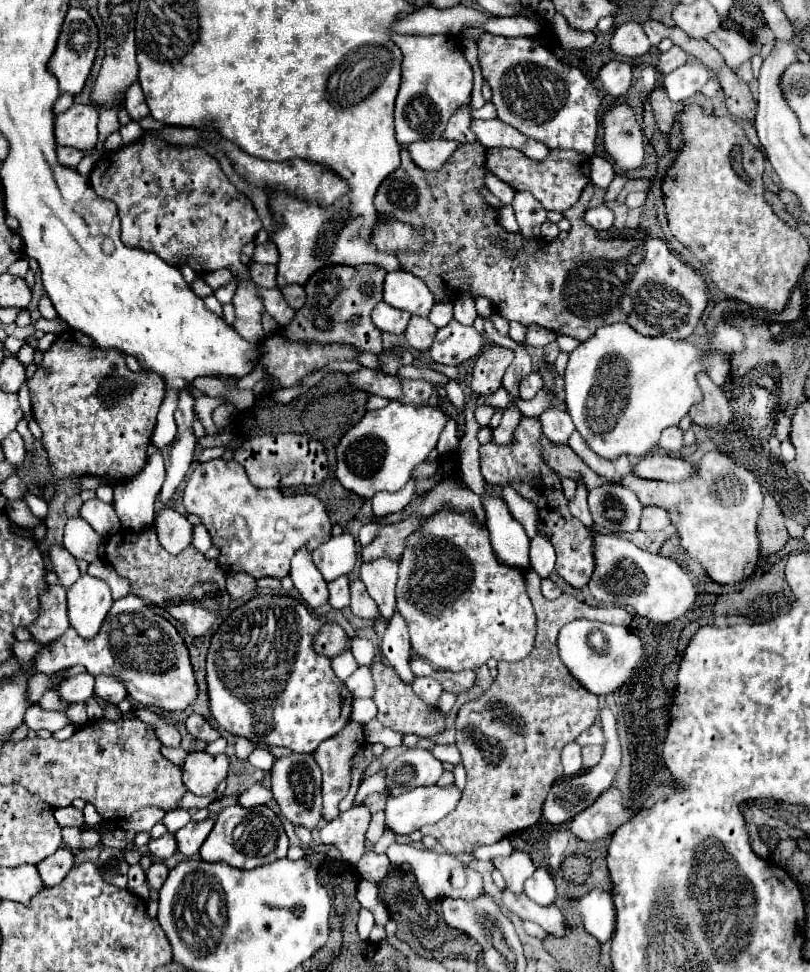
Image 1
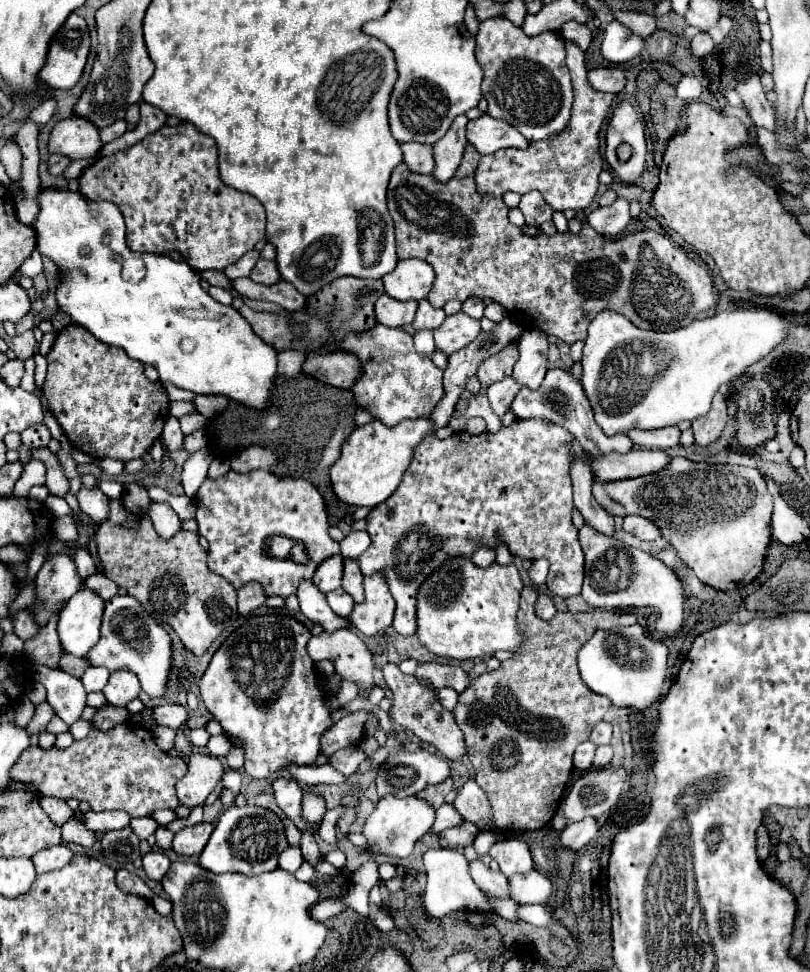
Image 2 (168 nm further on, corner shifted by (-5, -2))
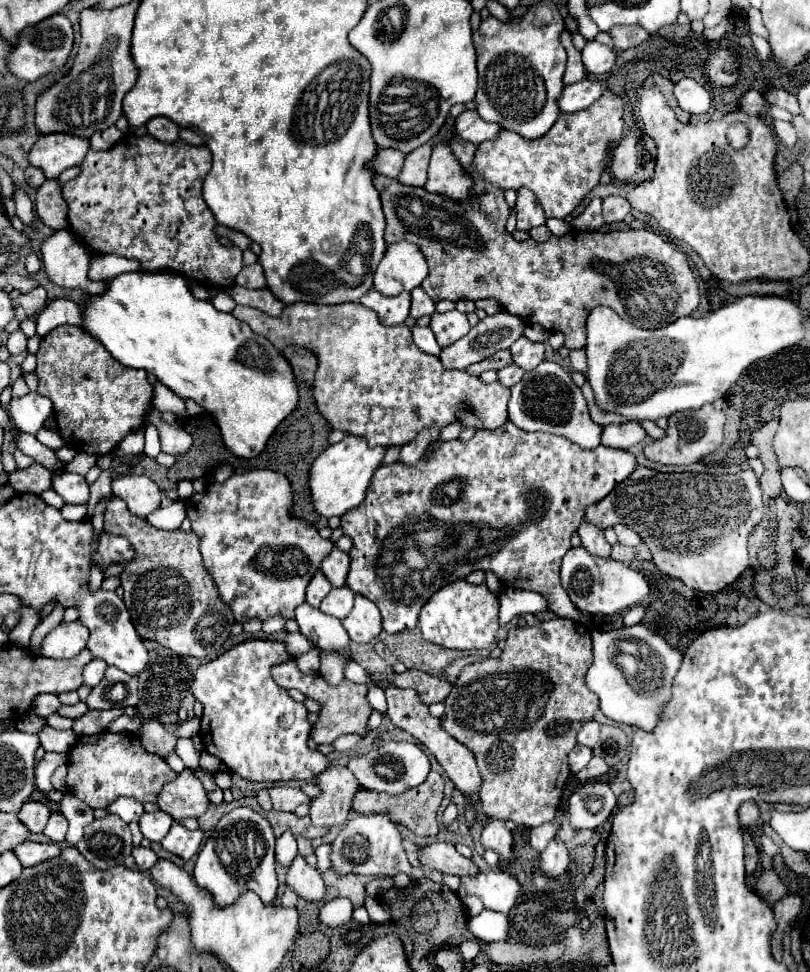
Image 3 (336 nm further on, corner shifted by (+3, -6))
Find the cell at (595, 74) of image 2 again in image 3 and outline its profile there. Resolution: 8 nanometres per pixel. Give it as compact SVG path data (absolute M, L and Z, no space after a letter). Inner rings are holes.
M582 79L578 83L566 85L564 93L558 101L560 111L574 113L574 111L586 109L604 93L604 89L606 89L606 85L602 81L592 81L592 79Z

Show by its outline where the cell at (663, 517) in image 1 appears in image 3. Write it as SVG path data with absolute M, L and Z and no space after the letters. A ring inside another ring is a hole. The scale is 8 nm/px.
M614 525L614 531L616 531L618 541L622 545L638 545L640 543L640 535L634 529L626 527L626 525Z

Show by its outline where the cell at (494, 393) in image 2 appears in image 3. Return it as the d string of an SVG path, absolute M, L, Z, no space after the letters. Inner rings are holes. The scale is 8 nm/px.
M508 365L508 367L504 367L504 369L500 369L498 371L498 381L504 385L504 387L512 387L514 383L518 383L520 379L522 379L522 375L524 375L524 371L518 367L518 365Z

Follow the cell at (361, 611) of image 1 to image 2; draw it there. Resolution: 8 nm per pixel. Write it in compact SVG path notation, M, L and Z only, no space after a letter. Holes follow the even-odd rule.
M344 559L344 577L342 577L342 587L346 593L352 595L356 603L364 599L364 587L362 587L364 575L360 573L360 567L354 559Z

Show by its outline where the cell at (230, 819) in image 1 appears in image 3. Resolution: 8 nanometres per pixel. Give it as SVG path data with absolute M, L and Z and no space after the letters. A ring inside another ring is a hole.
M236 807L222 815L194 865L194 879L198 885L208 889L216 903L226 907L236 901L242 891L254 891L264 903L276 901L276 871L274 871L274 831L268 819L250 807Z

